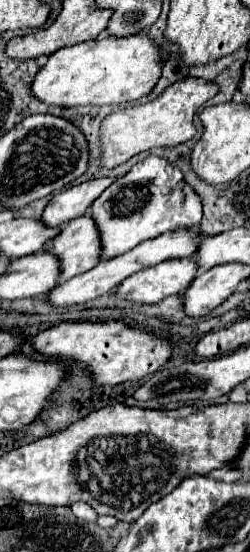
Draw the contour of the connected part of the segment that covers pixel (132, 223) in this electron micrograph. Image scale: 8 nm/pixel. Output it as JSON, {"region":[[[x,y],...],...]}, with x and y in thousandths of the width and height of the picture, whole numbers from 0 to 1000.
{"region":[[[596,281],[540,295],[500,321],[460,324],[404,350],[404,357],[372,364],[364,393],[396,418],[404,473],[428,473],[668,418],[764,415],[796,408],[812,382],[796,353],[732,328],[724,310],[692,303],[676,313],[676,295],[652,284]]]}

